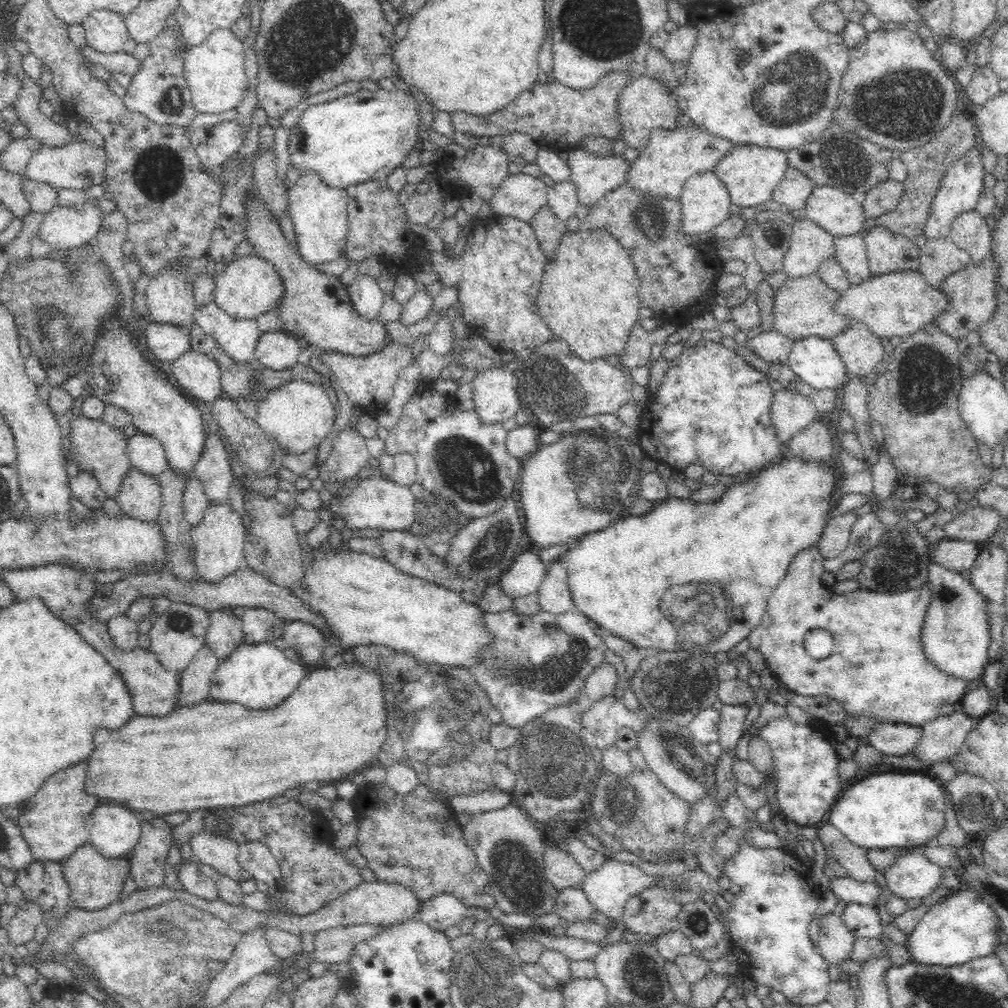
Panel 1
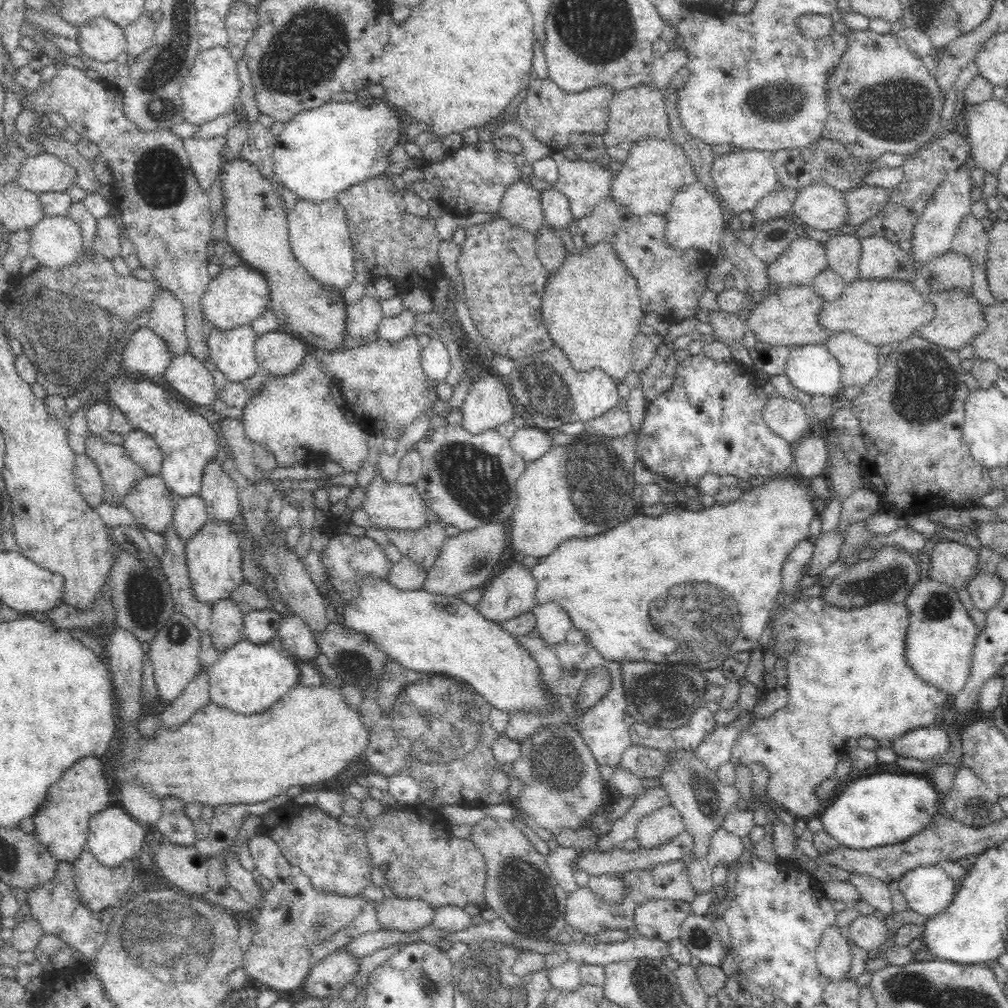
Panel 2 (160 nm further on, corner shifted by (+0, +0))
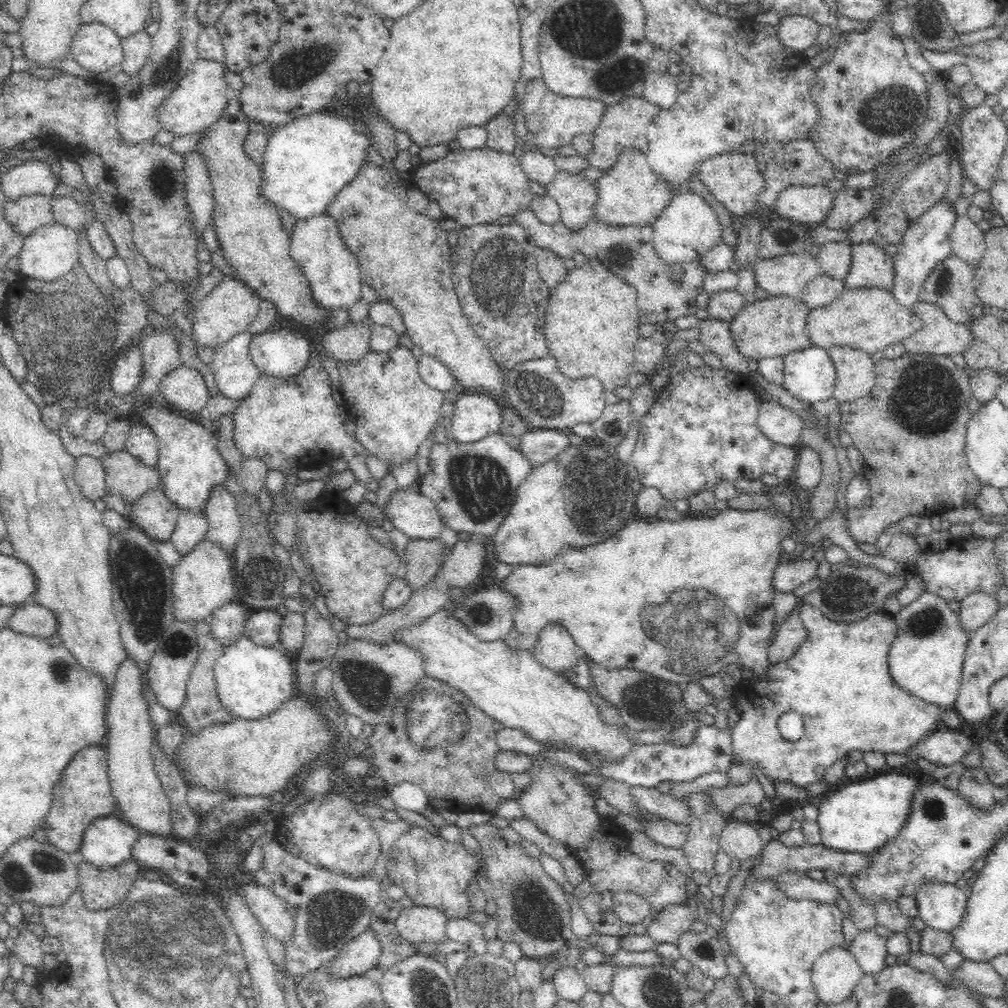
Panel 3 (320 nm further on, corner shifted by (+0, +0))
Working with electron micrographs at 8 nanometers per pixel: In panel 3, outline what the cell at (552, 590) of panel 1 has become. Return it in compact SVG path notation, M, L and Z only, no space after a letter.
M546 624L536 643L533 654L542 667L562 675L577 666L578 648L572 636L562 630L562 626Z

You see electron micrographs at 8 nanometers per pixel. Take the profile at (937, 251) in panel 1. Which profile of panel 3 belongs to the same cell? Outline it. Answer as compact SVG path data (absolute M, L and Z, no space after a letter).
M954 254L947 256L929 273L919 294L919 300L939 306L946 317L956 324L970 324L970 322L984 315L983 302L976 296L973 287L975 267Z

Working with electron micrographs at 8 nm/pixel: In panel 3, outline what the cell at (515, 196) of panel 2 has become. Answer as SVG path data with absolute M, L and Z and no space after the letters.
M531 208L514 212L510 220L521 224L532 237L535 245L551 250L558 258L570 258L578 250L586 258L597 258L618 278L633 286L637 292L637 308L640 323L653 326L666 321L676 321L680 317L695 315L696 297L702 292L703 278L708 274L700 259L685 263L666 263L654 250L653 225L648 226L608 226L592 217L578 230L572 232L562 221L553 225L544 224Z

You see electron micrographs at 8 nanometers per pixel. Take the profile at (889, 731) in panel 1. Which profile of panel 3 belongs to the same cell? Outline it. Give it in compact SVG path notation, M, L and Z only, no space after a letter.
M943 728L936 730L919 744L914 744L909 752L915 752L920 760L940 765L962 763L962 758L970 752L972 738L955 729Z

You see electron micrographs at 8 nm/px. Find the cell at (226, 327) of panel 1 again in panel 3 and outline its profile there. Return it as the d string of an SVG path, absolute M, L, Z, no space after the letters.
M247 330L214 348L210 368L218 390L230 400L246 398L260 378L260 371L249 355L253 334Z

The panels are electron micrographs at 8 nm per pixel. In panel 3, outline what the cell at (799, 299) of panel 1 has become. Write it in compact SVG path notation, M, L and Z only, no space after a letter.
M760 295L756 302L746 303L740 313L730 322L730 332L736 348L748 359L758 361L760 358L784 357L794 350L802 350L812 346L806 331L808 314L812 310L803 302L796 302L789 296Z

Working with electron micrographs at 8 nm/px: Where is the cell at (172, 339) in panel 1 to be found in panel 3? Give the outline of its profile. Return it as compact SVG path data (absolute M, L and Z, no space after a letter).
M140 337L137 343L121 353L113 363L110 384L114 394L124 397L132 392L139 383L142 372L142 355Z

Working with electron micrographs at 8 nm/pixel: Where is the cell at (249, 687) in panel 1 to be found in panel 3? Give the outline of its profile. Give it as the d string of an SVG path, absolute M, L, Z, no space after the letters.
M240 635L225 648L213 666L217 695L222 706L234 717L244 720L258 720L280 708L284 701L296 694L291 659L292 656L287 653L272 647L257 646L246 635Z

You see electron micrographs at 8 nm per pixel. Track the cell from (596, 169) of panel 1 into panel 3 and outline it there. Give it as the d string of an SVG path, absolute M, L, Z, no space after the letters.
M558 172L553 182L545 187L545 194L552 197L559 206L561 217L560 221L565 224L572 232L578 232L588 220L594 217L597 203L596 182L588 181L581 174L567 174Z

